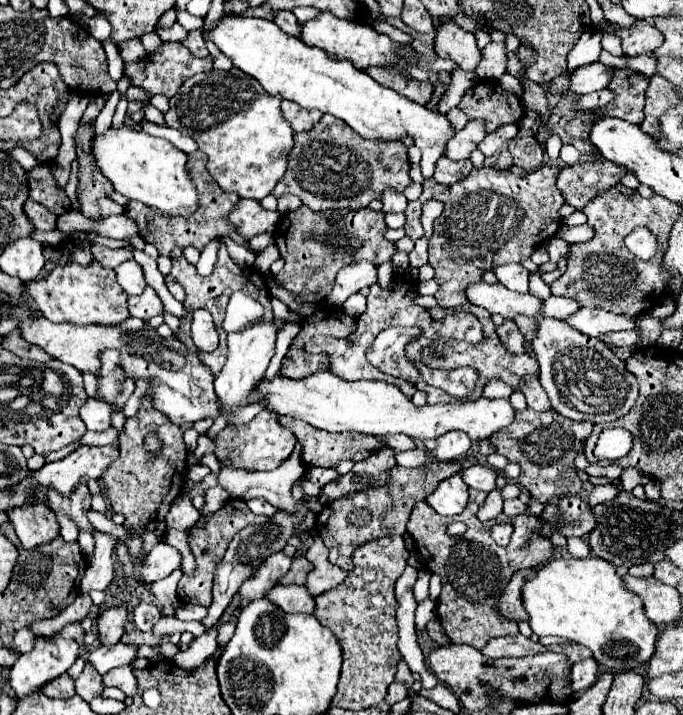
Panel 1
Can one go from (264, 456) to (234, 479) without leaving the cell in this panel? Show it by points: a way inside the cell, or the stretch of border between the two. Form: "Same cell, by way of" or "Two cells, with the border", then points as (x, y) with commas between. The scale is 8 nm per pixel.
Two cells, with the border (224, 467), (248, 471), (273, 471), (289, 458), (296, 444)

